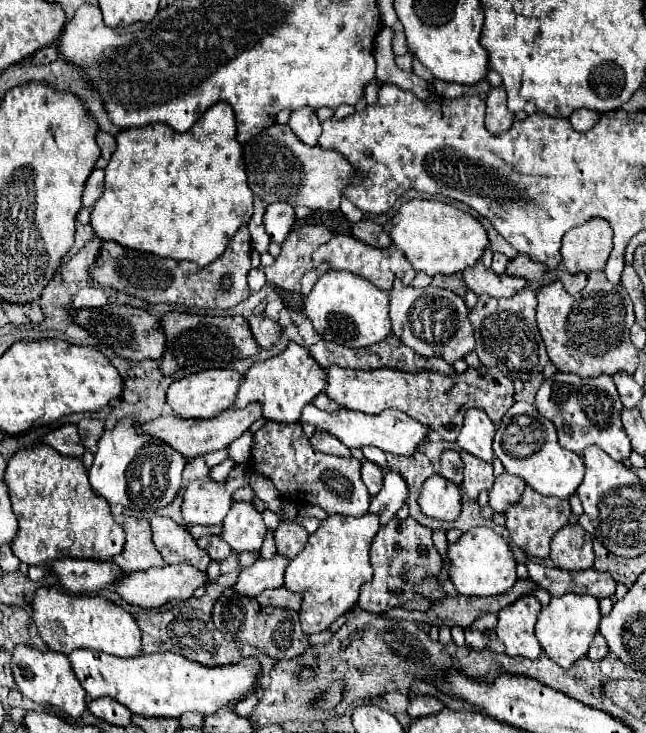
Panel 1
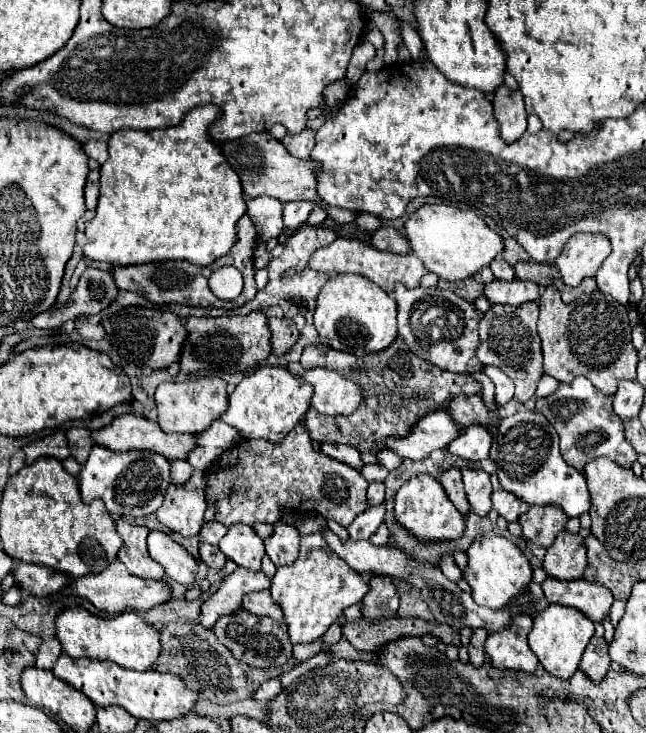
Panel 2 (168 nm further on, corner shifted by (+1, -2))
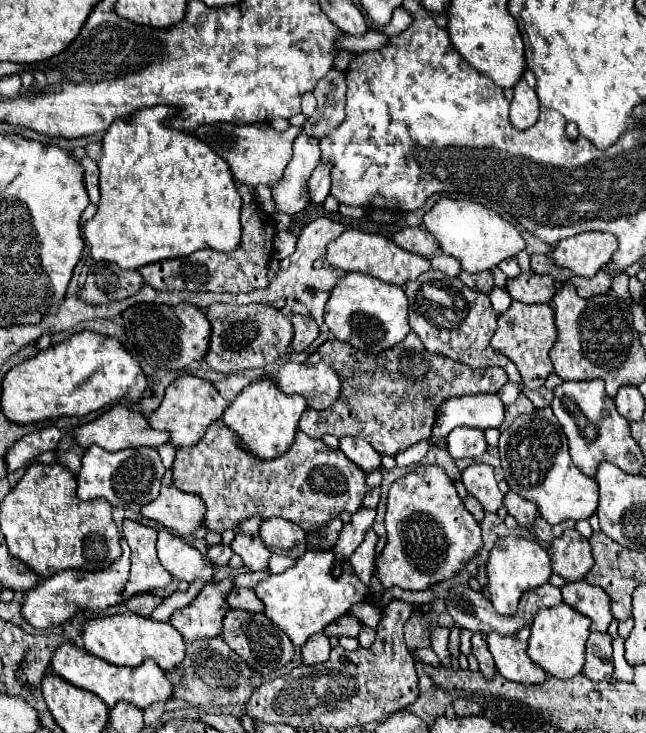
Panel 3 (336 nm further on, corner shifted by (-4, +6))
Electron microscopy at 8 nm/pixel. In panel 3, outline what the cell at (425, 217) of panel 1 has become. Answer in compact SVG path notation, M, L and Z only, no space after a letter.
M440 198L432 210L424 214L424 226L430 234L434 234L434 240L444 254L460 260L464 272L492 270L498 262L514 258L526 246L522 234L510 222L502 220L494 210L468 200Z

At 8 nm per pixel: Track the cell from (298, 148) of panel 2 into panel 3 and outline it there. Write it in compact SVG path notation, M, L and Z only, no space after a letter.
M300 132L294 140L294 156L286 168L286 174L278 186L272 186L272 200L276 212L298 214L308 204L306 182L312 170L320 164L320 139Z

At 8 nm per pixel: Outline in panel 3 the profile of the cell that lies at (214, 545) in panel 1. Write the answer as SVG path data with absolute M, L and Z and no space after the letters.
M220 542L220 544L214 544L214 546L210 546L206 556L208 556L208 560L210 560L212 564L216 564L216 566L226 566L232 554L234 554L234 552L230 550L230 546Z

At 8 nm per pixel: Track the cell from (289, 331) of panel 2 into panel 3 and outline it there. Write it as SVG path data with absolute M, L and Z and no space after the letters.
M292 316L292 326L294 326L294 338L292 338L292 350L302 352L306 346L318 336L318 326L314 318L310 316Z

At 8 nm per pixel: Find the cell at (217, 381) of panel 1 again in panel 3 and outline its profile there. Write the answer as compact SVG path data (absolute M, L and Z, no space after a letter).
M182 374L166 388L162 404L158 406L158 410L152 414L152 418L148 422L150 422L150 428L154 428L154 430L168 430L170 442L176 448L194 446L202 440L202 434L206 434L208 426L214 420L222 418L228 404L230 402L220 396L220 392L216 390L216 386L212 382L202 380L198 376Z

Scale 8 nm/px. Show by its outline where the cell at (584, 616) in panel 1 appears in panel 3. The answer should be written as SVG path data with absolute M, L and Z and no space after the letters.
M558 604L554 608L540 610L532 622L532 634L528 640L528 656L546 672L556 678L568 680L582 670L584 646L590 636L590 618L572 610L568 604Z

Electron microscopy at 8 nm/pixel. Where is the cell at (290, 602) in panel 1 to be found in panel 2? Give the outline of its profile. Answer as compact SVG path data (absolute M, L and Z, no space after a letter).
M261 590L261 592L253 592L253 594L245 594L243 598L243 610L255 614L255 616L267 616L267 618L275 618L277 622L283 620L283 612L281 608L273 602L269 590Z

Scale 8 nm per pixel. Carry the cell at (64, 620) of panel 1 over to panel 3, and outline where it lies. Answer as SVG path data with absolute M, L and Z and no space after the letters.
M138 612L90 618L82 626L82 640L90 654L118 666L138 666L144 658L152 658L162 670L172 670L184 658L182 634L170 622L156 622Z

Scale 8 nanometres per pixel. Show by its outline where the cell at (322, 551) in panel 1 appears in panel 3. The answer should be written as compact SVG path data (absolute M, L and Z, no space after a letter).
M308 548L292 568L288 568L282 574L268 576L254 588L266 606L264 612L268 614L268 618L288 634L294 646L304 646L304 642L312 634L324 630L330 622L336 622L340 616L344 616L350 610L352 604L362 602L366 596L368 588L354 574L348 560L342 564L340 576L332 574L334 560L336 554L332 548L330 550Z

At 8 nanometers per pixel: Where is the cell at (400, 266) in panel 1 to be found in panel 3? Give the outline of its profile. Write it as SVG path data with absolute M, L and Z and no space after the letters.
M344 230L334 242L328 244L328 252L326 252L326 262L334 268L340 268L344 272L366 272L378 280L390 282L390 284L398 284L402 286L408 280L416 280L420 274L430 270L430 260L422 258L418 254L410 254L402 248L398 248L392 240L380 236L380 234L366 234L360 230Z

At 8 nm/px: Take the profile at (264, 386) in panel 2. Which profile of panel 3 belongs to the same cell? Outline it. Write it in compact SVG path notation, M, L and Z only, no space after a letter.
M260 378L246 386L236 400L226 408L224 422L240 436L242 444L246 444L258 458L276 458L284 454L294 442L294 434L298 430L298 422L302 412L308 408L306 398L298 394L284 394L274 380Z

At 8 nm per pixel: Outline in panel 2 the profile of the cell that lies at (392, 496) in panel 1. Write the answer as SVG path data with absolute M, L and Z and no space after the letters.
M385 504L367 508L367 510L365 510L363 514L359 514L359 516L355 518L355 522L351 522L351 526L347 528L349 534L351 534L351 540L371 538L371 534L375 534L377 528L379 528L379 524L383 522L383 516L385 516Z

